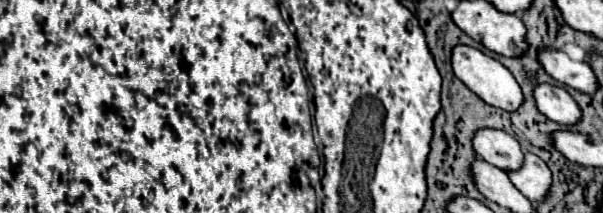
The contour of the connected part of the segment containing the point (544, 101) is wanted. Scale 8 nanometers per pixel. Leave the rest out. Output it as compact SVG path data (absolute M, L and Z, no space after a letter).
M540 83L534 87L534 99L538 111L556 123L572 125L580 119L580 107L562 87Z

